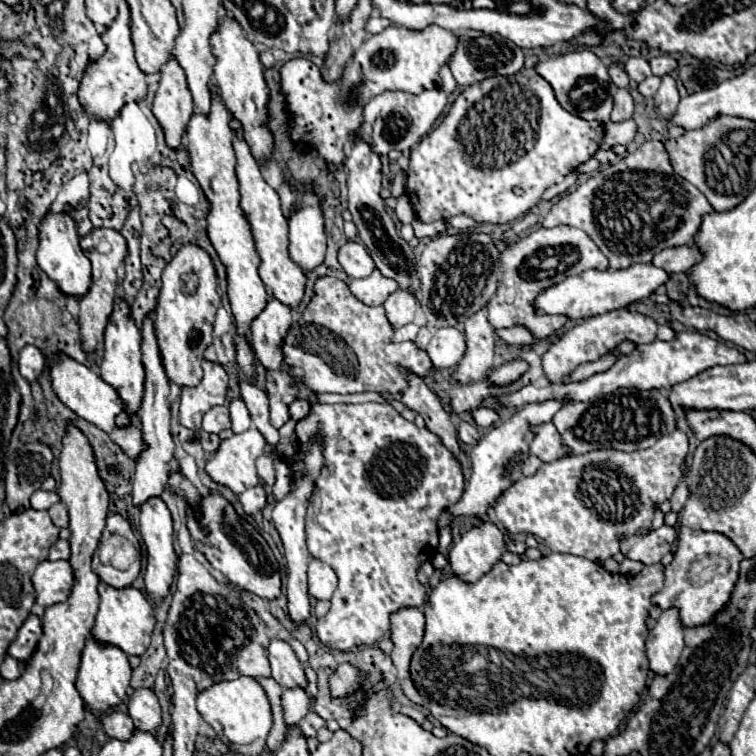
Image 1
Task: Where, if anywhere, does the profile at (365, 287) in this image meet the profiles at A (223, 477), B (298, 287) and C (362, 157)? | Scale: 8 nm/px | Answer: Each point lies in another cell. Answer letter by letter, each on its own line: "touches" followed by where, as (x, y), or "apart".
A: apart
B: apart
C: touches (388, 277)

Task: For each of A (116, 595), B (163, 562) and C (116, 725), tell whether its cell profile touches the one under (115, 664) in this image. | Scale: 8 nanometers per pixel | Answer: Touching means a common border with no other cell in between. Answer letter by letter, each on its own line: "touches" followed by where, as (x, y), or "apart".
A: touches (110, 645)
B: apart
C: touches (107, 713)

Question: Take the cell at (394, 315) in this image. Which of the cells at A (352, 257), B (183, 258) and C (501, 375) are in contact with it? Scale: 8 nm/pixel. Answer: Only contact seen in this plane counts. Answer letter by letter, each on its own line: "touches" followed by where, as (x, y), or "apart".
A: apart
B: apart
C: apart

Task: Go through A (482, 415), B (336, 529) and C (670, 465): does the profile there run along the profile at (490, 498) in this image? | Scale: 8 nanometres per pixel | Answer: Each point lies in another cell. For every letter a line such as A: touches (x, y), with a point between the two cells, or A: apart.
A: touches (493, 425)
B: touches (458, 500)
C: touches (504, 492)

